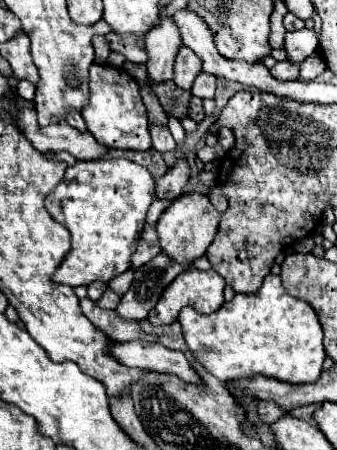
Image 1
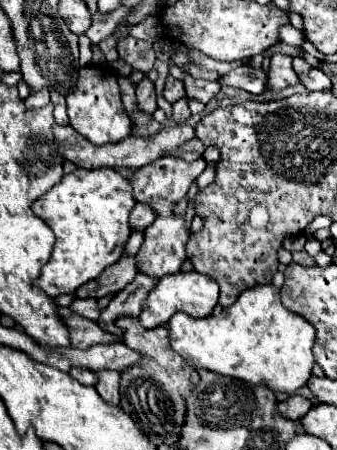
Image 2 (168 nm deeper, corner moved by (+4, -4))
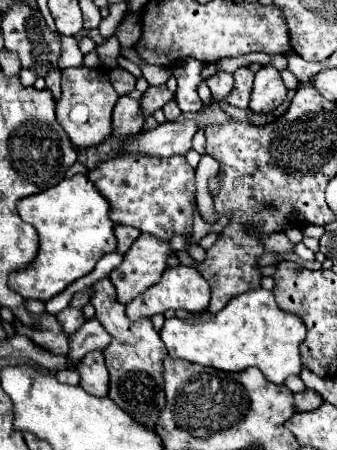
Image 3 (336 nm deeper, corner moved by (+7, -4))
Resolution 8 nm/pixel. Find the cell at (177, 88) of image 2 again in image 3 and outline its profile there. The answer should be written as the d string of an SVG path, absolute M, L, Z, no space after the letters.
M158 85L158 87L148 87L146 93L142 95L140 99L140 107L142 107L142 113L144 117L152 117L152 113L156 109L162 109L164 103L168 103L170 99L174 99L174 93L168 91L166 85Z

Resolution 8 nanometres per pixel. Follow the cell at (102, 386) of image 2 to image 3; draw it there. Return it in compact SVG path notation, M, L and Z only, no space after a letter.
M102 351L86 353L80 359L80 365L76 365L76 371L80 373L80 385L88 393L92 393L96 397L106 397L106 393L108 393L108 371L104 365Z

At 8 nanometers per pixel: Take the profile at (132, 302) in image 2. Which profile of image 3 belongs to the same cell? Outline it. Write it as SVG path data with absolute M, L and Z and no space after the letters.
M90 319L90 321L84 323L84 327L80 327L80 329L74 333L72 339L68 341L68 345L70 345L68 361L70 361L72 365L76 365L88 351L104 349L108 343L110 343L110 335L106 333L106 329L104 329L98 321Z

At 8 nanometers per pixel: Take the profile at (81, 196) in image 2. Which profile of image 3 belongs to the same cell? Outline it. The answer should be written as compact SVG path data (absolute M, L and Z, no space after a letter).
M74 175L56 187L20 199L18 215L38 233L38 253L34 261L8 277L8 287L24 299L52 299L70 283L88 275L102 255L116 251L114 223L108 219L108 201L92 187L86 175Z

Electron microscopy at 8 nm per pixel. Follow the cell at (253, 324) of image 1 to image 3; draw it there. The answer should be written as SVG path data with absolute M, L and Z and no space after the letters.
M266 289L246 291L234 297L222 311L214 315L198 315L192 319L166 319L160 339L166 351L174 359L186 359L190 363L214 367L220 371L244 371L246 367L258 367L264 377L276 385L284 383L288 375L298 375L300 343L306 337L306 327L300 317L282 311L276 305L274 293Z

